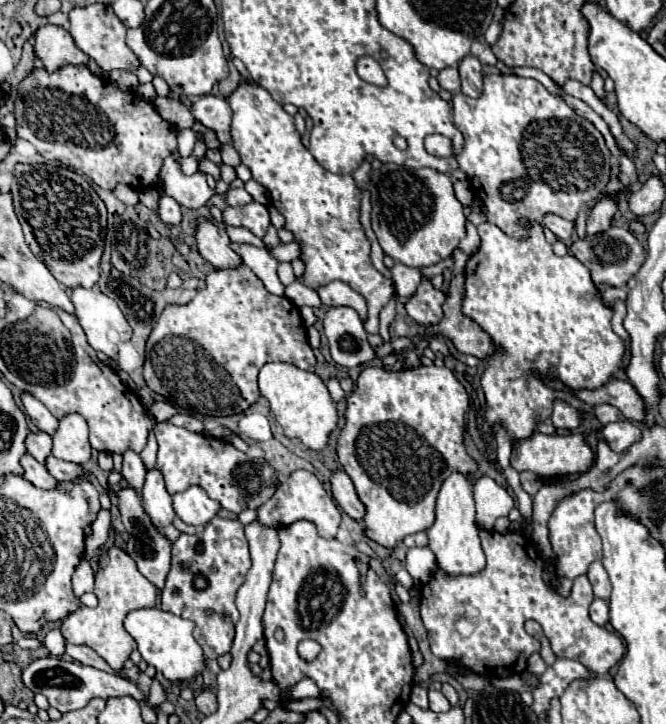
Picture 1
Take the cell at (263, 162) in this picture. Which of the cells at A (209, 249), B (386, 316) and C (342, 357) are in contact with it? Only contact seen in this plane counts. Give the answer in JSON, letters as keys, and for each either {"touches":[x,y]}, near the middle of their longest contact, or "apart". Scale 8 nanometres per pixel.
{"A":"apart","B":{"touches":[379,313]},"C":{"touches":[364,328]}}

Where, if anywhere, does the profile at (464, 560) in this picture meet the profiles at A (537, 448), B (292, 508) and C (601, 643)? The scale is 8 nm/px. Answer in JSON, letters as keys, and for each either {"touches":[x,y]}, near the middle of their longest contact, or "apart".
{"A":"apart","B":"apart","C":{"touches":[474,572]}}

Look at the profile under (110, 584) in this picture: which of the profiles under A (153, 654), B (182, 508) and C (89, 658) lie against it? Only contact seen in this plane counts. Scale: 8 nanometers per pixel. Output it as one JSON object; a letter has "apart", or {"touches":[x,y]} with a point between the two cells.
{"A":{"touches":[125,617]},"B":"apart","C":{"touches":[95,652]}}

